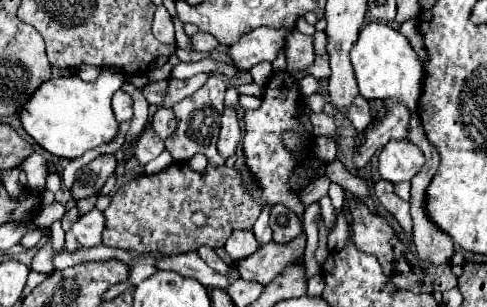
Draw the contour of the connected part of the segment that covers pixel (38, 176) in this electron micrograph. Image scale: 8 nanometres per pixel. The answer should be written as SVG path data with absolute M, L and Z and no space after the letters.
M35 152L29 158L25 158L21 170L27 174L27 190L37 190L37 192L45 190L45 178L49 176L49 170L47 170L47 160L41 154Z

